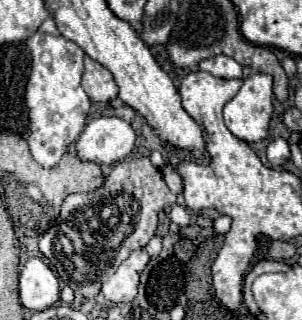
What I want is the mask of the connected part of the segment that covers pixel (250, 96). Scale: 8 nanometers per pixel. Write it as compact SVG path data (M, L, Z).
M252 74L246 78L238 94L224 106L224 122L228 130L250 144L268 138L274 114L272 100L272 76Z

